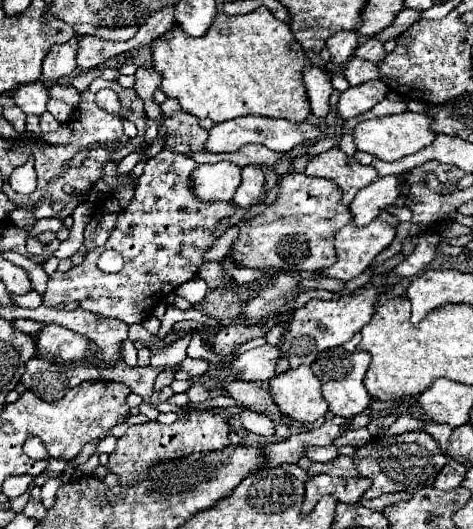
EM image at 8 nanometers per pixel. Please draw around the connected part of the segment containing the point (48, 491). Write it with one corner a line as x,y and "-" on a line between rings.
50,478
44,486
42,486
42,500
44,500
44,506
50,508
54,504
54,494
56,490
62,486
62,478

